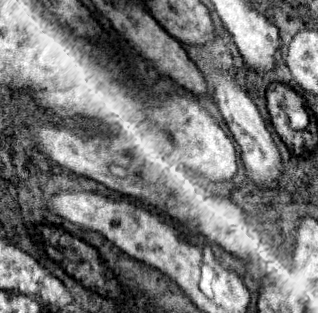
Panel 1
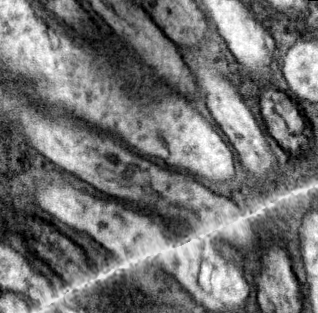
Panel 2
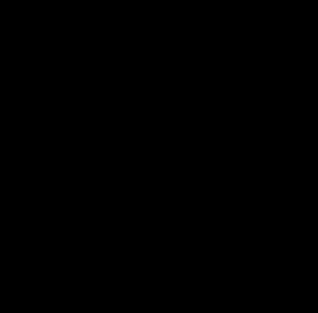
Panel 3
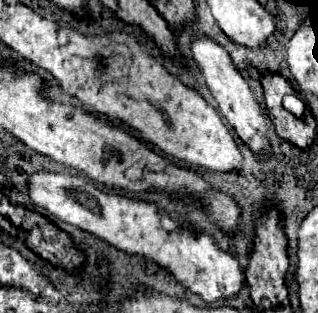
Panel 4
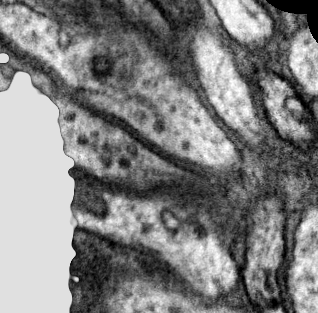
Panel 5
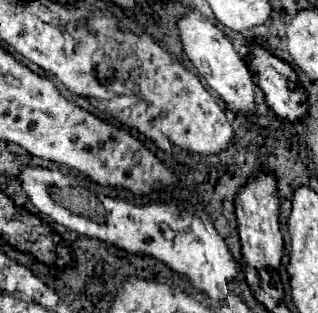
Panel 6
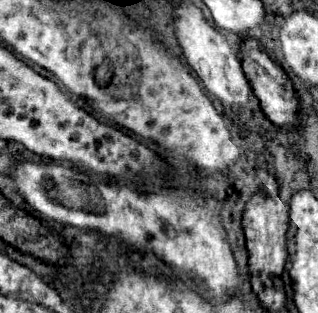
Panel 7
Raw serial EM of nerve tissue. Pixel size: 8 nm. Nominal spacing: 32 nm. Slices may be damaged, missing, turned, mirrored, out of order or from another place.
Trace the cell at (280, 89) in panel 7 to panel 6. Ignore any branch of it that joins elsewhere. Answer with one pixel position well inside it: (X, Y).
(274, 74)

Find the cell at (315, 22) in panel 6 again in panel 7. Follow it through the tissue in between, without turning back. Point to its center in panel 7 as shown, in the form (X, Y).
(310, 49)

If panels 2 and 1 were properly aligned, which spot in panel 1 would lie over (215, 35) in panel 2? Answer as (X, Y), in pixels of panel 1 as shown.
(218, 29)

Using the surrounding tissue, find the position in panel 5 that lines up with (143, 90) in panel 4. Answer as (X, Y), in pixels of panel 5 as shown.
(140, 91)

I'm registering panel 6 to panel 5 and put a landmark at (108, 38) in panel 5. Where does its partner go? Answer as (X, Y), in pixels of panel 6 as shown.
(107, 44)

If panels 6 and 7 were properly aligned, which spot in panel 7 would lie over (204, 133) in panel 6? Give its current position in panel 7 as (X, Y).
(211, 152)

